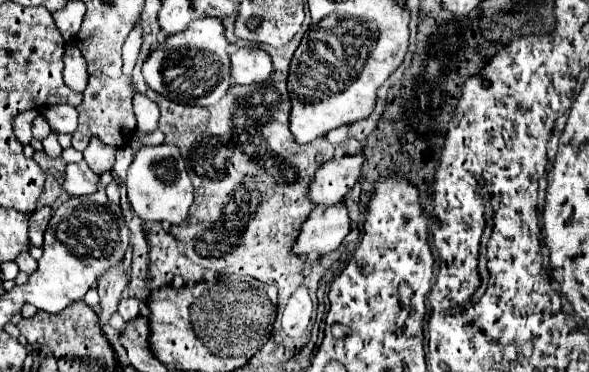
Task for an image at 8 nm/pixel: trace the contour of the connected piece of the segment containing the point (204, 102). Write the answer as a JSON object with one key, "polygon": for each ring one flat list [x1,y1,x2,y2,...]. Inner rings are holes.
{"polygon":[[219,18,193,20,181,34,167,36,143,64,143,76,147,84,165,98,187,106,211,106,217,104,231,86,229,62,227,62,227,38]]}

